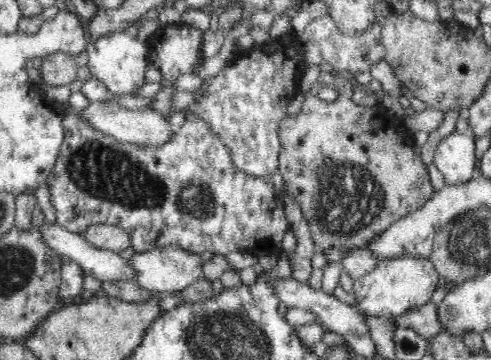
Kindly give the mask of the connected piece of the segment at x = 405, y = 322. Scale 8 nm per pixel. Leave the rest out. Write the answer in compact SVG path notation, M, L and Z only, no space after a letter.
M427 302L421 307L410 309L395 316L392 320L395 327L415 330L424 339L443 332L443 326L437 318L437 308L433 302Z

